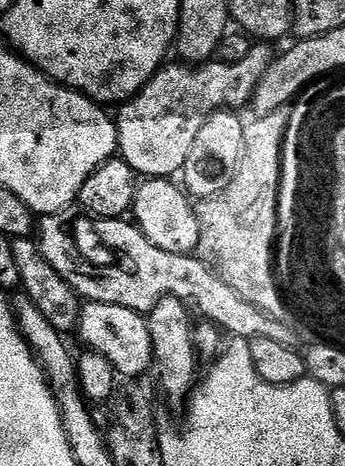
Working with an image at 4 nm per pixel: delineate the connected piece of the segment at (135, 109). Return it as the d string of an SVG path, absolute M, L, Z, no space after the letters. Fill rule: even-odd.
M267 43L252 44L249 55L245 55L245 59L241 59L241 63L236 65L226 65L218 59L206 62L200 69L187 63L164 64L138 96L118 106L119 117L117 116L115 121L115 130L119 136L118 156L122 157L125 163L129 163L129 167L133 167L133 171L143 179L171 179L182 174L193 151L197 131L201 131L207 118L220 111L242 110L242 105L246 101L248 104L254 98L255 89L273 64L271 49L272 46Z

